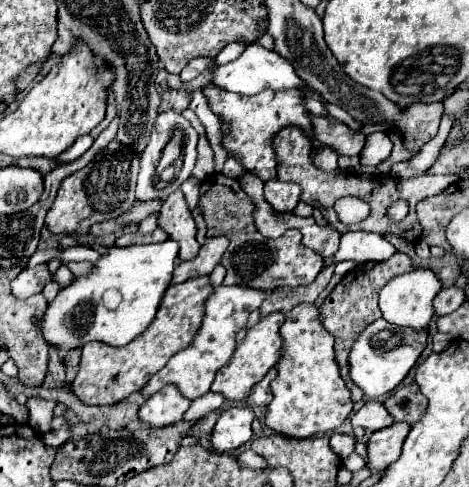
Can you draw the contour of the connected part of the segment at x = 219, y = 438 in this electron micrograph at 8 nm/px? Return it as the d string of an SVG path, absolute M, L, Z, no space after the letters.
M230 407L222 411L210 435L210 451L222 455L248 443L252 439L252 421L254 413L248 407Z

